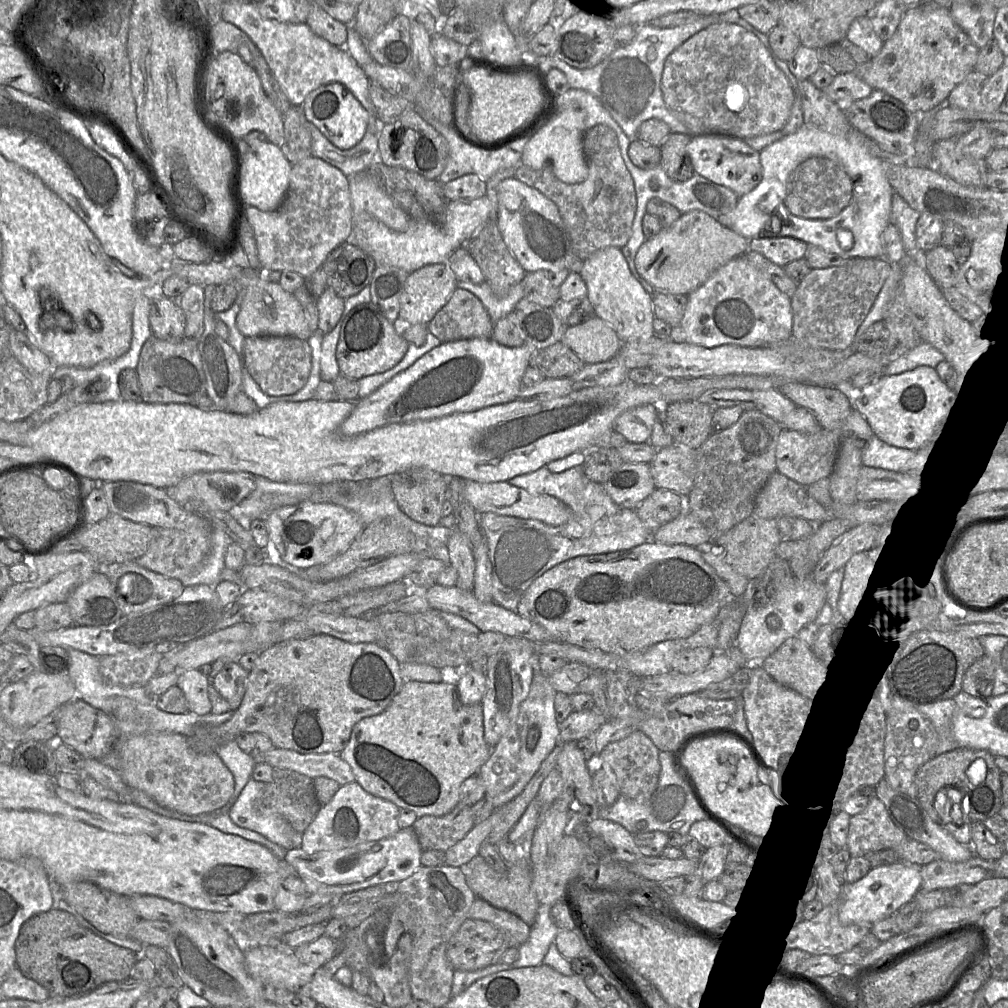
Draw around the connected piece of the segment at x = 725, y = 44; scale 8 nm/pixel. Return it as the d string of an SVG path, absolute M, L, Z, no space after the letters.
M715 23L691 36L665 60L661 77L668 110L689 130L690 136L721 135L742 140L782 129L789 120L794 92L769 51L750 31L737 23Z

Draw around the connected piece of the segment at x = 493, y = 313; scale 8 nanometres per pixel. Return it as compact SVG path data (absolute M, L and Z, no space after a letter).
M458 280L457 287L463 288L476 296L482 302L494 323L506 317L514 309L515 305L525 298L522 283L512 287L503 297L495 296L485 282L483 284L474 284L469 281Z

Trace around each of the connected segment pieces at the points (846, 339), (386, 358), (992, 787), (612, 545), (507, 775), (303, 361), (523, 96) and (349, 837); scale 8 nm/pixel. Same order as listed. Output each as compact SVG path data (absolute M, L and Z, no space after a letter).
M853 258L838 266L811 269L791 297L793 336L814 348L850 348L890 271L889 262L879 258Z
M372 302L355 306L346 315L339 333L336 360L340 374L359 380L383 373L397 365L407 352L409 343L395 331L393 323Z
M956 748L938 755L922 765L916 772L914 783L919 803L930 819L944 825L934 810L934 799L937 792L944 787L956 788L962 793L961 812L964 812L965 823L983 822L998 814L1001 809L1001 772L994 763L994 757L984 750Z
M544 466L537 471L530 473L530 474L524 474L520 476L516 476L508 481L508 483L512 486L521 488L526 490L532 495L549 495L553 496L563 503L565 503L572 511L573 516L572 518L566 523L561 526L549 526L539 520L535 519L523 519L518 517L511 517L511 516L501 516L497 515L491 512L488 513L477 513L478 515L478 522L479 526L481 528L481 531L484 536L484 540L486 541L488 548L489 548L489 557L492 565L492 597L493 602L498 604L499 606L512 611L517 612L518 604L526 590L530 587L530 585L542 574L544 574L549 569L553 568L554 566L567 561L572 558L580 557L580 556L587 556L587 555L598 555L598 554L607 554L612 552L618 552L618 551L625 551L633 549L637 546L640 546L649 540L652 540L652 527L657 526L651 526L641 521L641 519L638 517L635 509L627 509L618 506L616 503L613 502L613 500L610 498L610 496L606 493L603 483L596 483L593 481L590 481L585 474L583 473L582 466L577 466L571 469L568 469L561 473L552 473L548 470L547 466Z
M536 670L529 695L522 703L517 718L475 774L483 780L485 797L492 802L494 809L519 795L559 744L560 723L554 708L556 694L548 676Z
M246 337L243 365L263 393L269 396L293 395L306 384L311 370L311 349L307 340L295 337Z
M473 68L466 74L466 87L471 95L469 121L474 134L486 141L496 140L528 129L544 113L551 109L548 97L537 71L500 74L483 68Z
M358 783L340 785L332 799L321 806L314 820L302 833L301 849L313 854L381 840L401 829L398 815L399 807L396 804L368 793Z

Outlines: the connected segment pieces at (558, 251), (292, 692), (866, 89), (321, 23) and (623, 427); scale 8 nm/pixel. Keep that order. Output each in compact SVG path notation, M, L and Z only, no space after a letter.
M515 177L500 181L496 220L506 245L526 272L563 268L580 272L584 260L573 252L570 235L557 205L535 188Z
M323 634L279 642L259 653L254 667L249 671L243 700L239 707L232 711L233 714L231 719L233 722L237 721L240 723L240 725L236 725L236 728L246 728L249 725L246 721L247 718L248 722L251 722L254 718L255 724L252 724L253 731L249 731L249 734L255 732L263 733L270 739L274 747L294 750L303 754L321 754L328 752L339 754L346 746L353 726L362 718L383 712L391 703L395 695L400 691L403 685L403 679L399 668L399 663L390 652L385 647L373 642L352 643Z
M848 72L835 74L832 82L823 91L844 112L854 101L869 96L873 88L855 72Z
M311 3L306 24L318 36L338 47L345 47L348 39L346 24L331 17L319 6Z
M645 404L624 411L614 422L614 430L632 443L650 441L659 406Z

